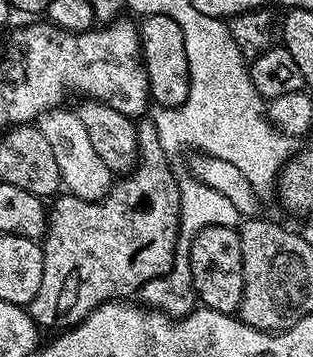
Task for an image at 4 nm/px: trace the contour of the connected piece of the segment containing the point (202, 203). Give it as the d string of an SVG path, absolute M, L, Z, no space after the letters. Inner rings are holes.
M185 177L179 178L178 188L180 189L180 225L178 226L178 233L181 238L178 240L178 248L174 251L174 264L163 275L152 277L152 281L144 281L144 285L139 287L136 292L137 298L142 298L139 300L143 304L160 310L171 317L188 315L196 307L194 282L192 281L192 269L190 268L190 240L198 236L200 229L208 229L212 225L237 228L240 223L236 205L232 205L232 201L228 201L228 197L224 197L224 193L216 193L216 189L208 189L208 185L204 185L199 179L193 177L187 177L187 179Z

